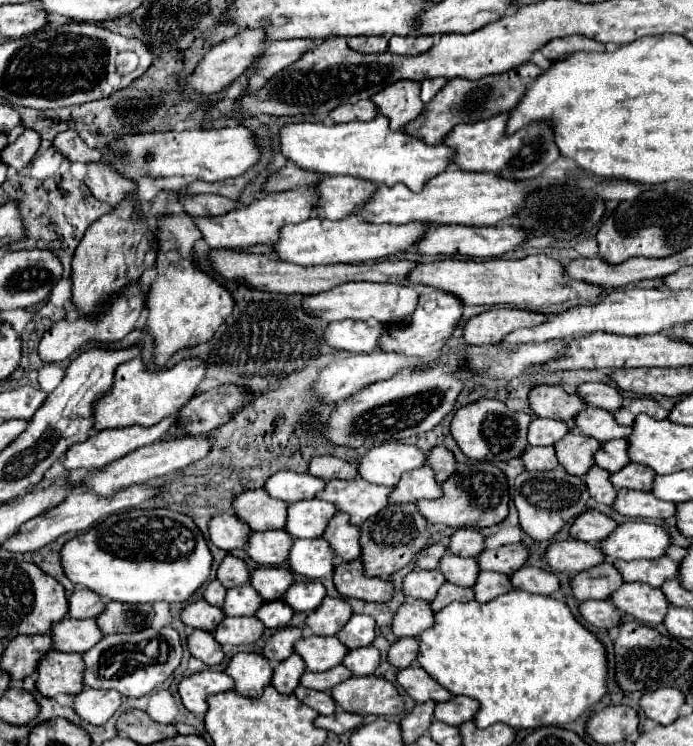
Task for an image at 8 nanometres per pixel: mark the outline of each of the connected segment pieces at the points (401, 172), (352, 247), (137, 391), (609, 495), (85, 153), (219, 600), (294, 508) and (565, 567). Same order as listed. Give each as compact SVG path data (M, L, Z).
M379 115L371 121L353 123L293 123L281 129L281 151L287 159L303 169L317 171L321 175L353 175L373 183L395 185L403 183L417 191L429 177L443 173L455 157L455 151L447 145L425 145L421 137L409 137L405 131L391 131L389 119Z
M311 217L297 225L285 225L281 229L279 241L275 243L275 249L281 261L289 261L305 267L329 265L329 263L367 263L367 261L377 261L411 249L413 245L417 245L417 237L421 237L425 229L429 229L429 225L425 223L377 225L377 223L361 221L359 217L347 217L341 221Z
M135 357L115 371L115 383L111 393L101 397L95 405L95 431L111 429L111 427L127 427L127 425L155 425L163 417L171 413L179 413L191 397L197 395L197 387L203 381L207 365L199 357L183 359L169 369L147 369L141 357Z
M599 467L589 469L589 475L585 475L585 485L589 489L589 495L597 503L611 505L617 497L617 489L609 483L609 473L605 469L599 469Z
M63 131L55 137L53 145L69 159L69 161L81 161L81 163L87 163L87 161L99 161L101 159L101 153L99 149L91 149L81 137L77 131Z
M217 579L211 581L211 583L205 587L205 591L203 591L203 599L205 599L207 603L211 603L211 605L221 607L221 605L223 605L223 599L225 599L225 587L223 587Z
M319 499L295 501L287 509L287 523L285 531L295 535L323 535L327 521L335 513L335 505Z
M553 541L543 553L543 561L549 565L551 571L565 571L569 575L575 575L583 569L603 563L605 555L591 543Z

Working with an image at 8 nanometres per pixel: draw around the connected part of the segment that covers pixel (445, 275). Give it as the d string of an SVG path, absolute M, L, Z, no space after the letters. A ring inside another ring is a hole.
M529 255L523 259L441 259L419 265L405 285L429 285L457 295L465 305L509 305L521 309L539 309L549 303L583 301L597 303L605 289L589 285L587 281L571 281L565 277L565 267L547 255Z

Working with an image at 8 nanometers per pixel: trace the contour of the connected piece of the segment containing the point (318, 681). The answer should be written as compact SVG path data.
M337 665L335 669L327 669L323 673L313 673L313 671L305 671L301 675L301 685L315 689L315 691L331 691L337 683L345 681L351 677L351 671L345 669L343 665Z

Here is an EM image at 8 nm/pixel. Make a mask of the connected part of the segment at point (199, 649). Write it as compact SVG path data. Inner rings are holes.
M195 629L189 637L187 637L187 647L189 653L197 659L201 659L205 665L217 665L223 661L223 649L221 645L213 639L213 635L209 631L201 631Z

